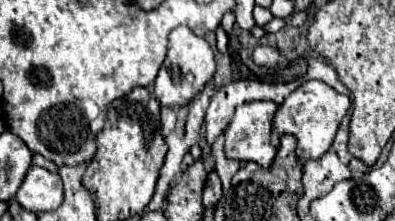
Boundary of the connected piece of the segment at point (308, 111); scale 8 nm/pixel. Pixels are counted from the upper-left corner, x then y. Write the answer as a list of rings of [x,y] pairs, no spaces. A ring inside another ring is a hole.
[[[310,80],[304,86],[300,86],[298,90],[294,90],[284,104],[278,108],[276,116],[274,116],[274,126],[272,126],[272,146],[280,146],[280,136],[284,134],[292,134],[298,140],[296,146],[296,156],[300,162],[306,160],[316,160],[322,154],[328,152],[328,148],[334,142],[334,136],[338,132],[338,126],[342,122],[342,118],[346,116],[350,108],[350,98],[344,94],[338,94],[334,88],[330,88],[328,84],[322,84],[318,80]]]

